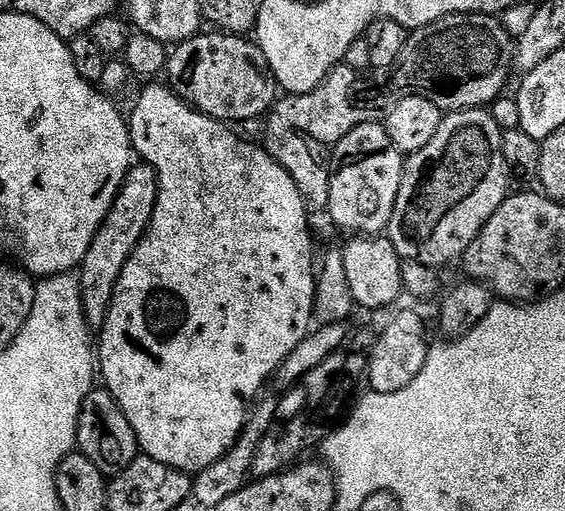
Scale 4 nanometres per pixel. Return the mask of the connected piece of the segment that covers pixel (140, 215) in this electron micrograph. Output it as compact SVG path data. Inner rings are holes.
M134 164L123 179L123 183L115 195L115 203L111 203L111 211L107 215L107 219L103 219L95 239L91 239L91 247L79 266L82 309L90 330L100 330L104 325L107 311L111 307L111 299L115 295L115 287L119 283L119 275L123 271L127 259L131 259L135 247L149 230L156 202L156 171L151 165Z

